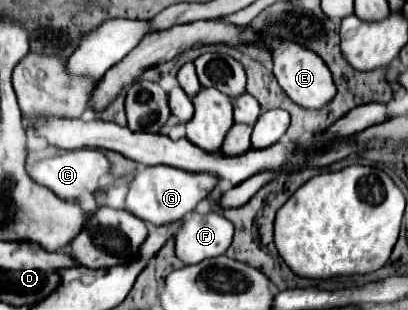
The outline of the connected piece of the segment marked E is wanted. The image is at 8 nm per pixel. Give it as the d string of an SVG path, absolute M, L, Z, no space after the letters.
M271 41L269 47L273 51L275 61L275 79L291 101L295 101L305 109L323 109L333 101L337 87L333 83L331 71L327 69L327 65L319 55L291 41Z

